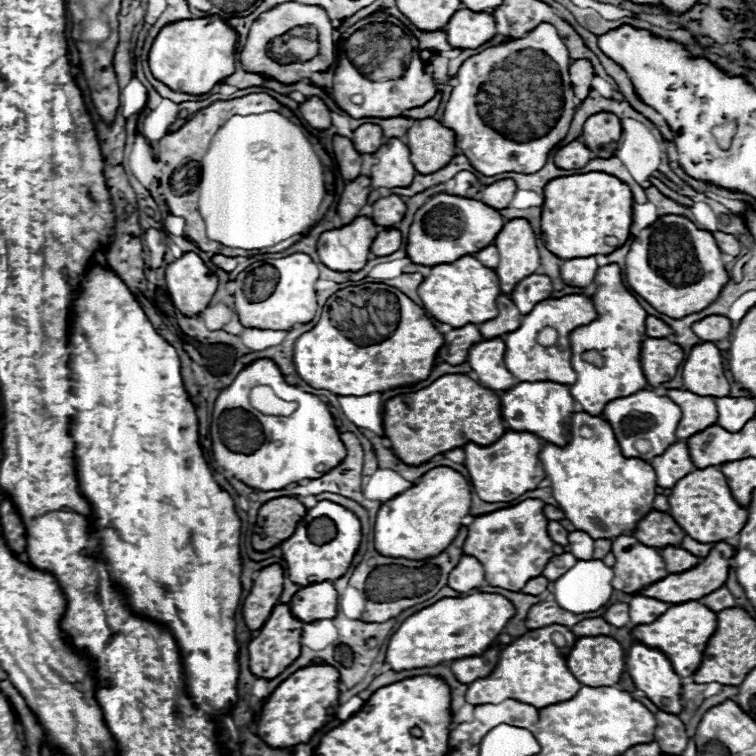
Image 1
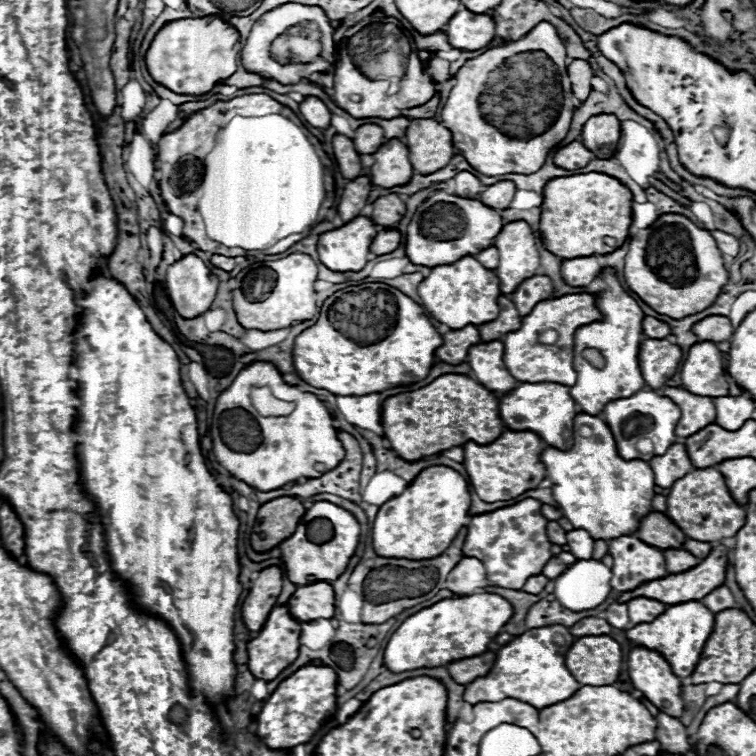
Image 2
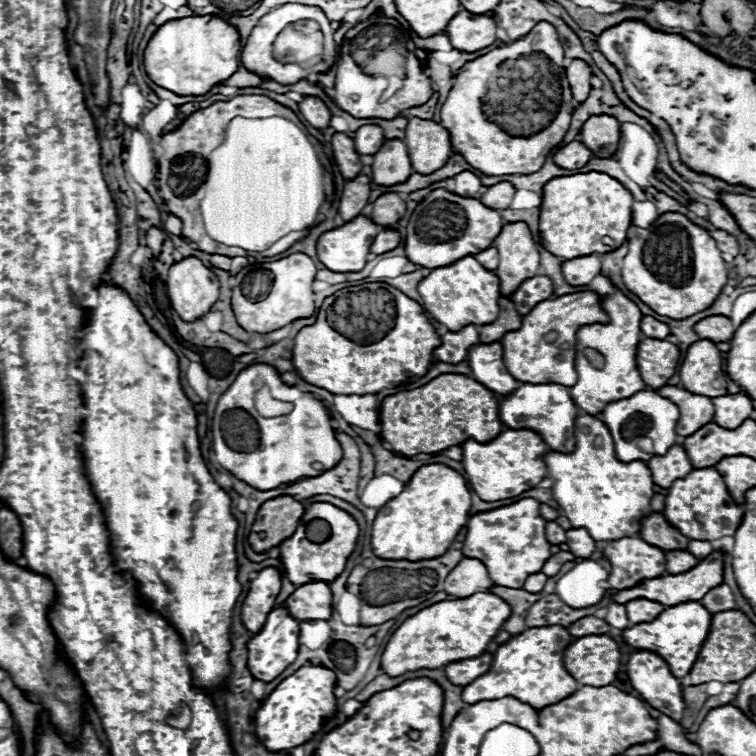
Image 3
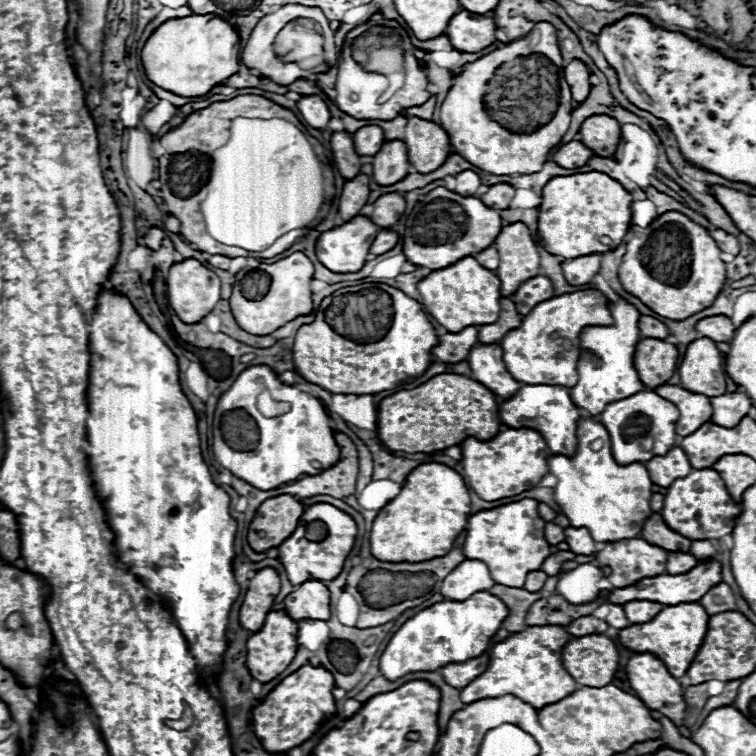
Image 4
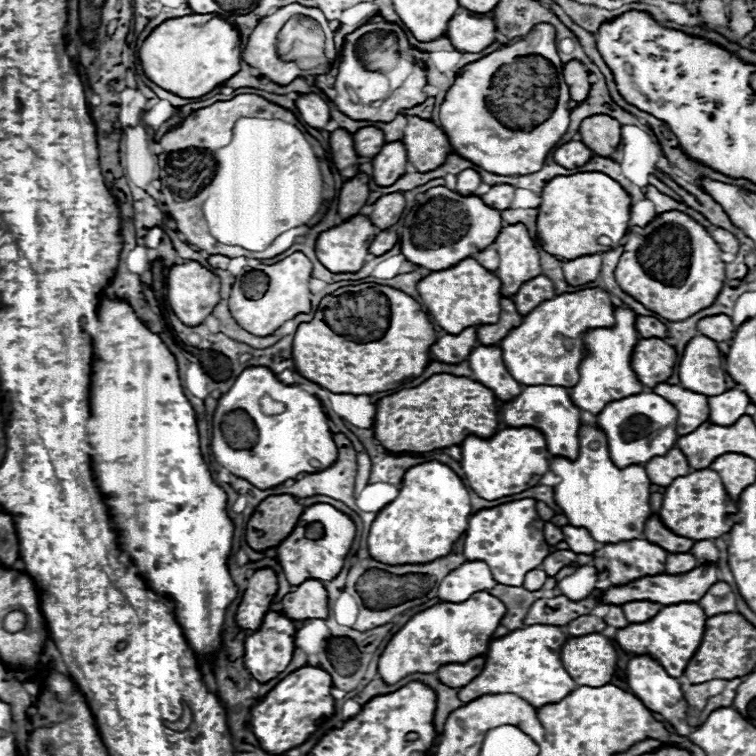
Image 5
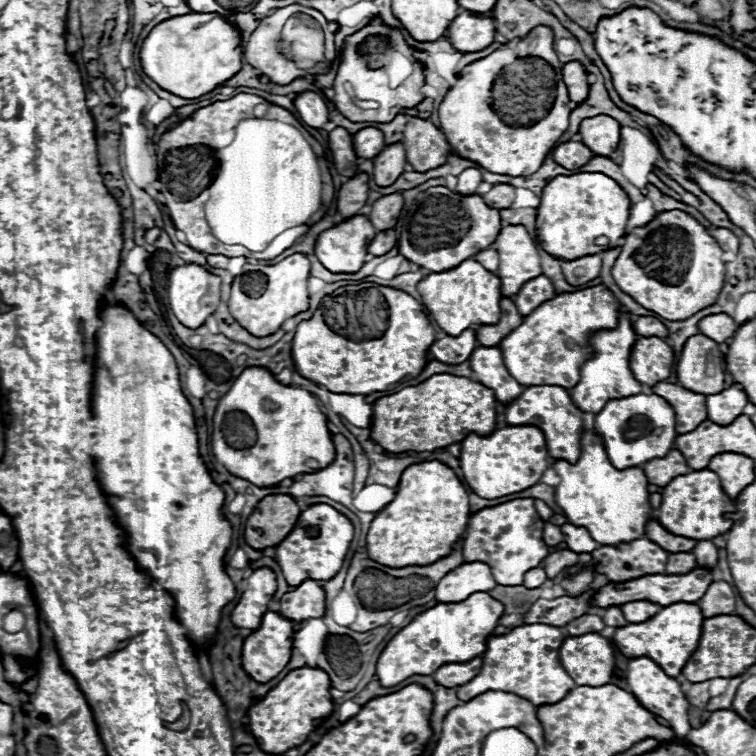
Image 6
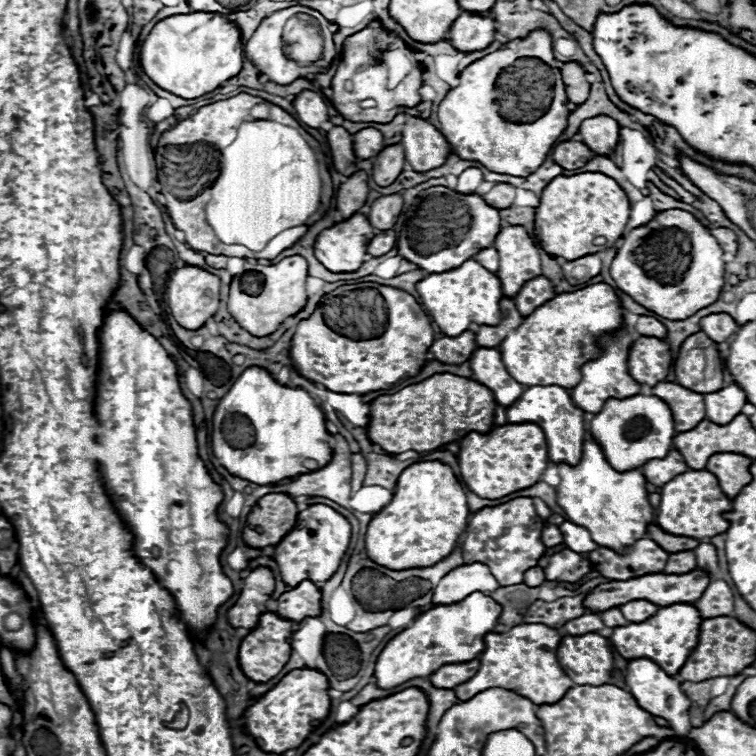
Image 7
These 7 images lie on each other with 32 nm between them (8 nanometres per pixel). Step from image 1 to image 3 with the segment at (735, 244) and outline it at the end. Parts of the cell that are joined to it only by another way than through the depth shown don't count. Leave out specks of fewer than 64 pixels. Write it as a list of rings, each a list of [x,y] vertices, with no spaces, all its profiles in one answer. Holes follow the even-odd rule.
[[[710,230],[710,236],[716,240],[716,244],[722,252],[732,254],[732,256],[738,254],[738,240],[732,234],[728,234],[724,230]]]

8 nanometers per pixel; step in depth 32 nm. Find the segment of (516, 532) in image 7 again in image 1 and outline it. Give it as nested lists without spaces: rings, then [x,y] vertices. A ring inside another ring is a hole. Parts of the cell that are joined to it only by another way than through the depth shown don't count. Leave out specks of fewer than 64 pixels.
[[[528,498],[516,506],[476,516],[468,526],[464,552],[478,558],[478,562],[484,566],[484,580],[488,582],[488,586],[520,592],[526,586],[528,578],[542,574],[544,566],[554,556],[552,546],[554,542],[548,536],[544,502],[538,498]]]

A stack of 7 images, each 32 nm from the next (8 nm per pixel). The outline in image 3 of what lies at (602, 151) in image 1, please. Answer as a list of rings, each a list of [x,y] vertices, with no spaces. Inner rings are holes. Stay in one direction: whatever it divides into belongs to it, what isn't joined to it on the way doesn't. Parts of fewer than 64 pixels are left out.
[[[590,116],[580,132],[580,142],[594,152],[596,158],[612,158],[620,140],[620,122],[614,116]]]

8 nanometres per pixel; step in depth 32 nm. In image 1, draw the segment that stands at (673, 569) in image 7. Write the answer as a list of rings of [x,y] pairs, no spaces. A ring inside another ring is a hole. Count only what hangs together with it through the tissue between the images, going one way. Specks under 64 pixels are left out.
[[[674,546],[660,548],[660,556],[664,558],[664,564],[668,566],[670,574],[686,572],[686,570],[694,568],[700,562],[700,558],[696,558],[692,552],[684,550],[684,548],[674,548]]]

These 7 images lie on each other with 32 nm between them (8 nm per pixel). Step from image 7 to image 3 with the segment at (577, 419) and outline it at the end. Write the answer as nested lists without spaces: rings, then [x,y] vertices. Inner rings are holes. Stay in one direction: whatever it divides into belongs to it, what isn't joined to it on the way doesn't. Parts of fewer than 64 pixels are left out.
[[[522,384],[512,394],[500,400],[500,420],[508,426],[528,426],[544,438],[544,442],[556,452],[572,452],[574,438],[574,420],[578,416],[578,406],[572,402],[570,392],[562,384]]]

